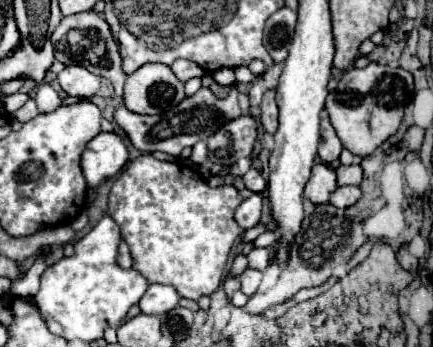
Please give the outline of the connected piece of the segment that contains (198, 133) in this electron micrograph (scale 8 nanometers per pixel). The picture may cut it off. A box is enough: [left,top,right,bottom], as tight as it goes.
[114,88,242,156]

